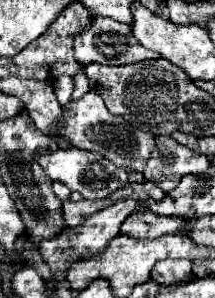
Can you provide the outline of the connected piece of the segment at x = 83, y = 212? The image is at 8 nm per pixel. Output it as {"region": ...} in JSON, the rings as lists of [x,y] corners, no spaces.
{"region":[[[104,198],[104,200],[80,200],[80,202],[62,200],[66,226],[70,226],[70,228],[80,226],[90,214],[96,214],[98,210],[104,210],[112,202],[116,202],[116,200],[108,200],[108,198]]]}

